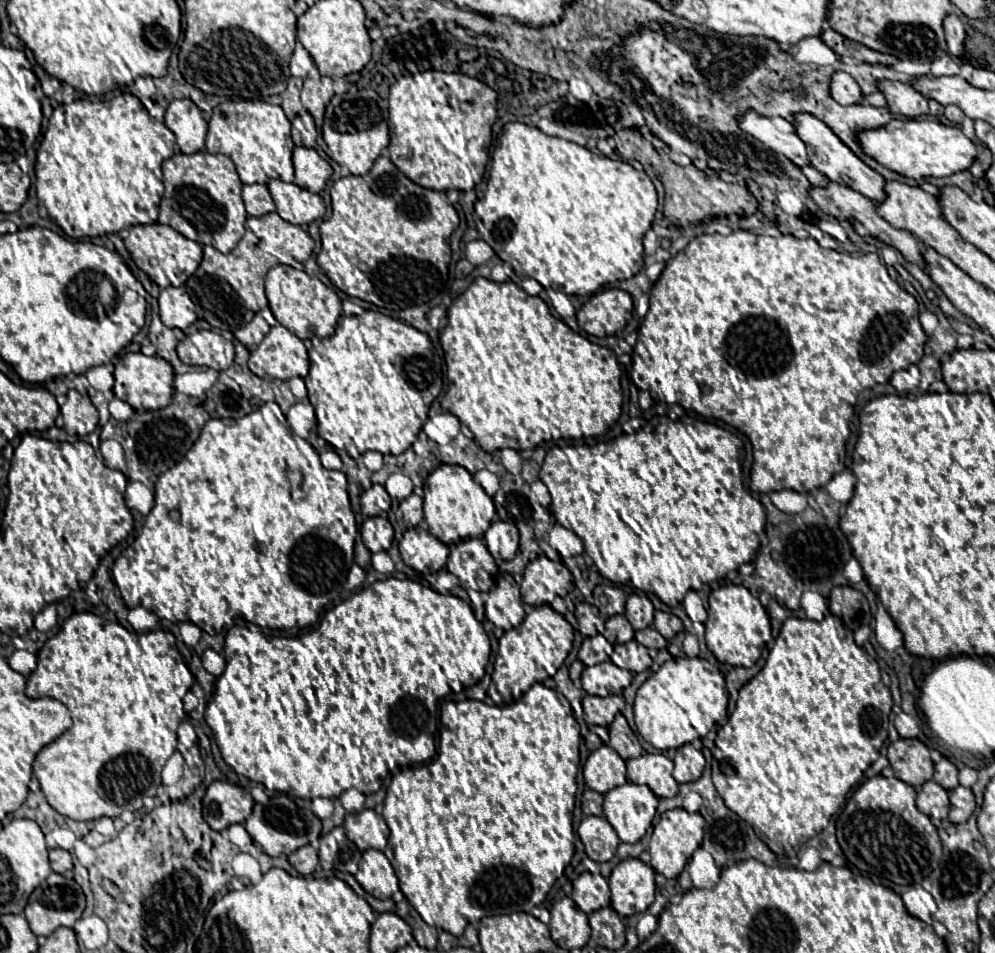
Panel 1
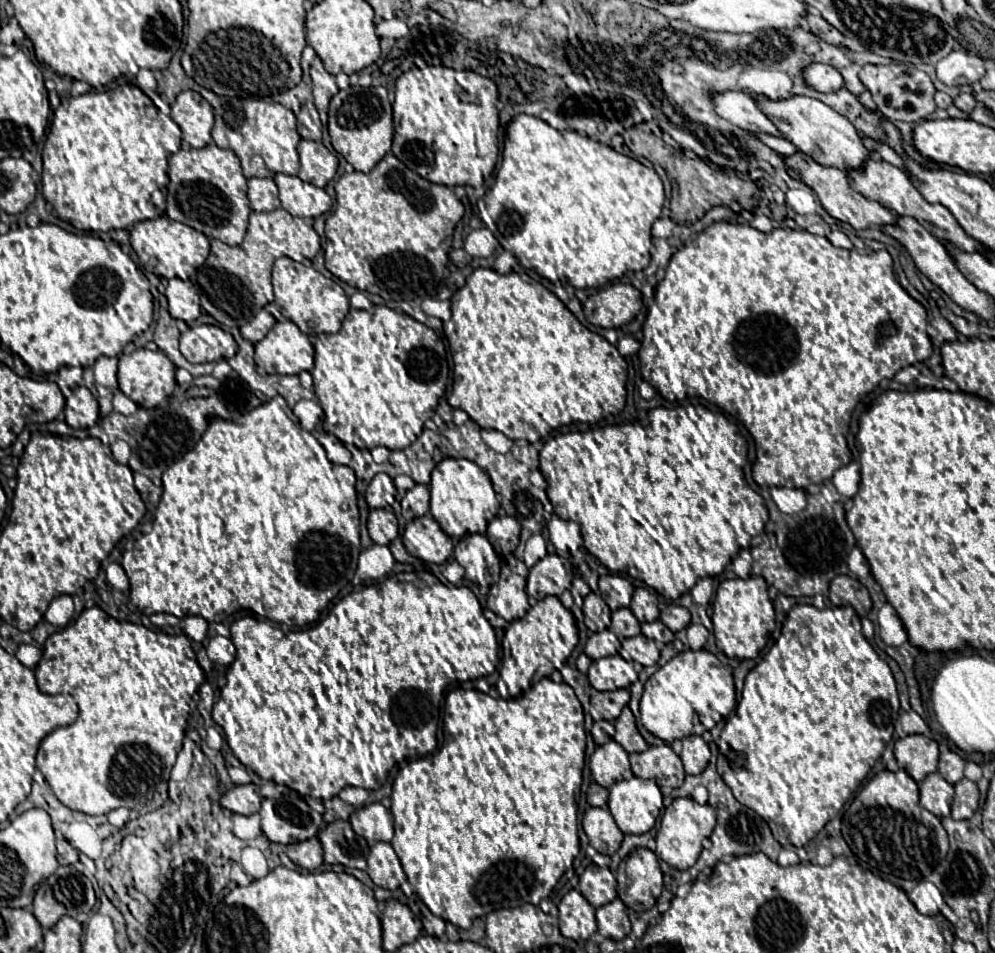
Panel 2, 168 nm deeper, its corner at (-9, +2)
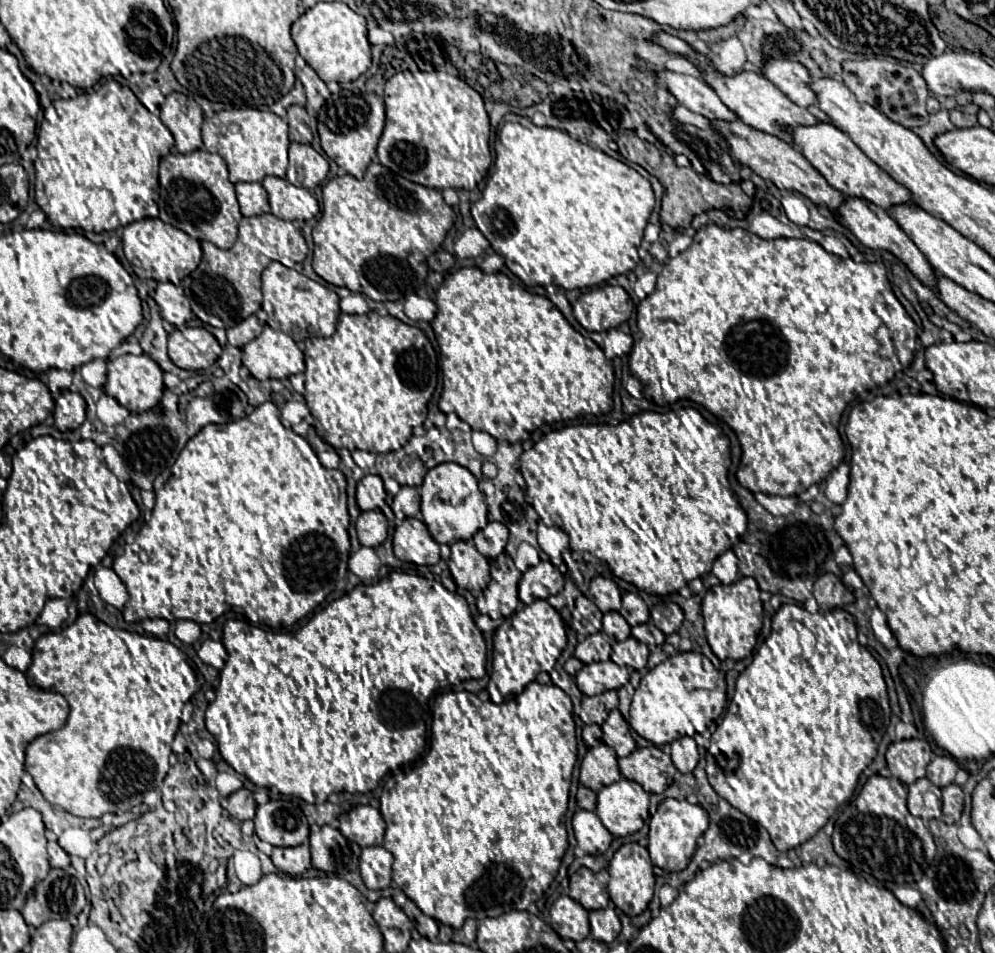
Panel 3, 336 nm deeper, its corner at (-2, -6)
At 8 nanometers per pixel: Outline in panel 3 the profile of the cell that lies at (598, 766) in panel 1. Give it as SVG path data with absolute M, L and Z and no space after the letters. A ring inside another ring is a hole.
M601 743L587 751L587 755L581 761L581 775L579 775L579 781L585 787L599 791L601 787L611 785L619 779L621 771L617 765L617 755L609 745Z

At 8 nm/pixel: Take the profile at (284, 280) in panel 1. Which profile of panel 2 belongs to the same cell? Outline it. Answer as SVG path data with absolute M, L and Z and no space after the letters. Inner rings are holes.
M280 257L276 259L272 267L272 286L274 297L276 297L274 303L280 307L280 313L286 319L294 321L302 333L318 335L318 333L338 333L340 331L342 319L346 317L350 303L348 303L344 289L332 279L324 277L312 267L296 263L288 257Z

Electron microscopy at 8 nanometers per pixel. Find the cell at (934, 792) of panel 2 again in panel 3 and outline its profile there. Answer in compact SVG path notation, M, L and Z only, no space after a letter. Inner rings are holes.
M919 779L913 785L909 785L909 795L907 795L907 807L911 815L921 817L923 821L929 819L940 819L942 791L935 787L929 779Z

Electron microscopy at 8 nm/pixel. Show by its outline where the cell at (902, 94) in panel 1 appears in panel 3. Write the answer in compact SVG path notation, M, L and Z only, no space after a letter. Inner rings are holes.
M893 57L843 61L843 83L859 97L859 101L875 105L875 109L887 113L887 117L899 121L901 125L907 125L909 129L925 125L929 119L929 113L925 109L925 101L929 97L927 83L913 67L907 67Z

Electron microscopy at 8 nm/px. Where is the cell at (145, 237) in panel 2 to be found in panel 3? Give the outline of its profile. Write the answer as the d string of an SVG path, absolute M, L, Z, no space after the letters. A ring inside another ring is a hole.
M145 217L141 221L129 223L123 231L121 243L123 243L123 251L125 251L127 261L131 263L133 273L145 279L155 279L157 282L169 281L179 285L191 271L195 271L195 267L201 261L199 241L173 225L163 223L159 217L157 219Z

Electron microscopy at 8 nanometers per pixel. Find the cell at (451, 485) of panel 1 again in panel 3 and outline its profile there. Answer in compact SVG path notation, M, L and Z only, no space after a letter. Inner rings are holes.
M439 463L429 469L421 485L421 517L431 537L437 543L455 543L471 539L483 525L487 525L485 495L477 487L477 479L469 469L457 463Z

